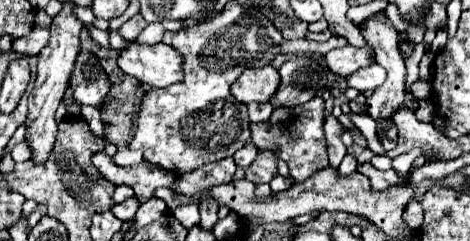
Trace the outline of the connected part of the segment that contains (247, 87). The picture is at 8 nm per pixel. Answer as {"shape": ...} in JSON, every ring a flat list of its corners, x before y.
{"shape":[[273,66,247,68,231,86,235,100,249,102,269,102,269,96,279,88,279,72]]}

